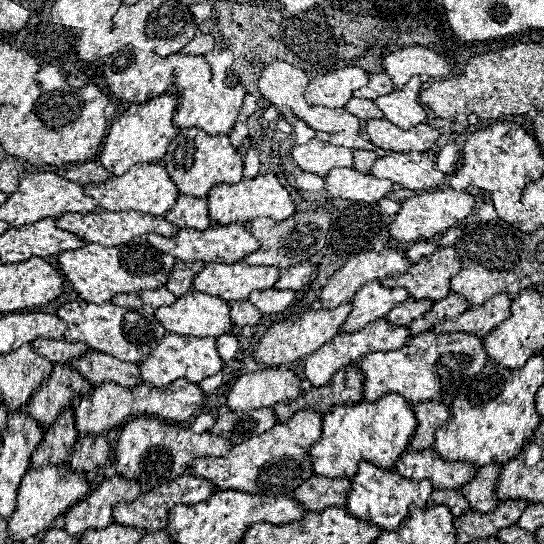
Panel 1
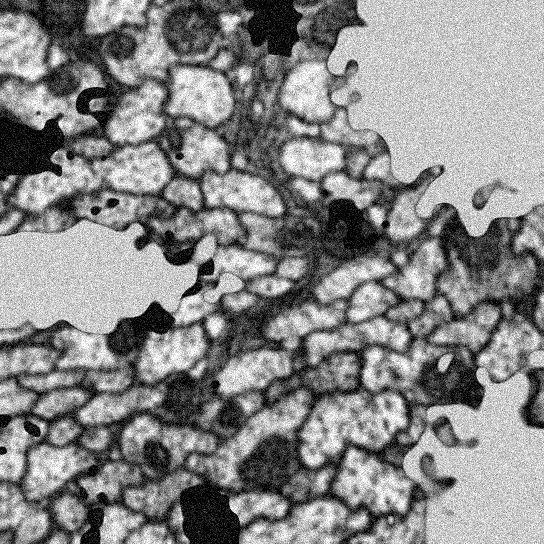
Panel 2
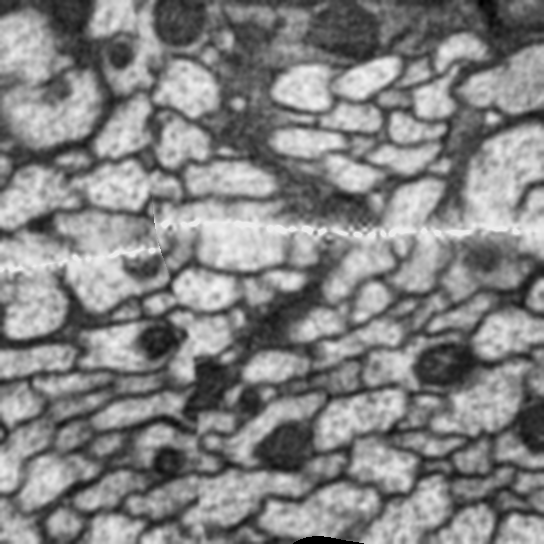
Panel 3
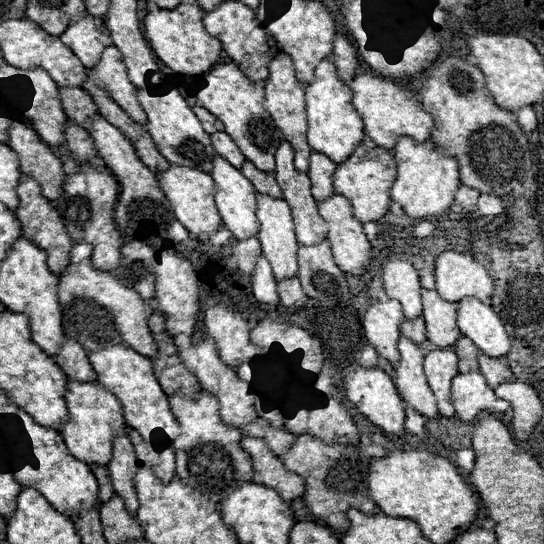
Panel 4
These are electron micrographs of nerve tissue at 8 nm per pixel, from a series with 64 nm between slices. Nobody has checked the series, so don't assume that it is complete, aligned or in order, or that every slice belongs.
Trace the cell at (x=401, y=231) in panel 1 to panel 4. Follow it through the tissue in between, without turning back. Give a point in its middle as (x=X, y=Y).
(x=376, y=395)

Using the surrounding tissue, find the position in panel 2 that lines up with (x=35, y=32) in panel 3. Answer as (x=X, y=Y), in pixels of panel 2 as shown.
(x=33, y=29)

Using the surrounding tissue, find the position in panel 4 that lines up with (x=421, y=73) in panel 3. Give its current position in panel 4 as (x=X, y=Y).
(x=493, y=373)

